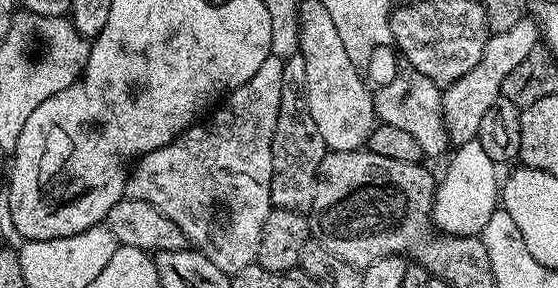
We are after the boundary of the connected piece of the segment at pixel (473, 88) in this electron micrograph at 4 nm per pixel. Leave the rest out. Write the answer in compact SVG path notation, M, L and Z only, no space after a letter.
M525 18L517 22L517 26L504 32L488 35L487 45L483 51L481 62L469 70L452 84L442 89L443 93L443 121L447 127L447 139L452 145L458 146L478 137L481 130L481 118L489 111L493 102L501 99L501 82L529 55L529 50L540 47L541 33L536 21Z

